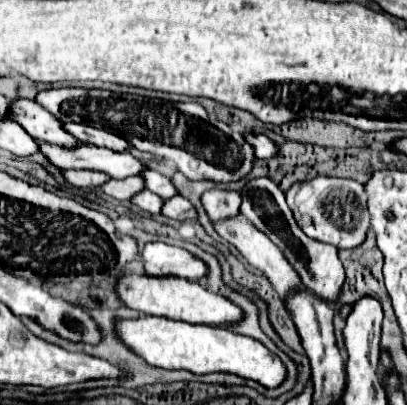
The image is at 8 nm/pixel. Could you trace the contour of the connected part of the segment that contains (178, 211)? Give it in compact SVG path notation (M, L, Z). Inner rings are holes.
M176 195L172 199L168 199L162 207L162 215L176 219L176 221L196 221L198 213L194 209L194 205L190 201L186 201L182 195Z

